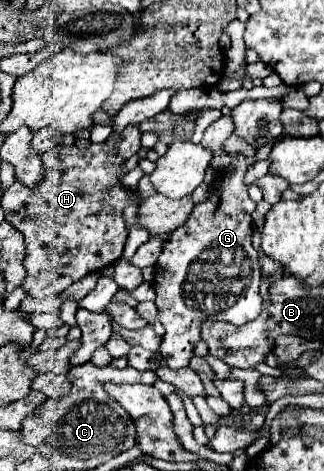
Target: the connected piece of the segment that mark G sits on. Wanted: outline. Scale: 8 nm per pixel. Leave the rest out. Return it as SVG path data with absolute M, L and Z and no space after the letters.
M222 115L205 129L201 143L213 153L211 165L217 171L217 181L211 185L207 201L199 203L187 223L175 229L171 239L163 243L163 253L157 261L153 281L157 293L155 305L159 309L159 321L167 331L161 341L161 355L171 369L189 365L199 341L199 323L203 319L223 319L241 325L255 319L261 311L261 267L257 251L251 245L251 213L255 201L251 201L247 185L243 185L245 171L255 163L255 157L231 157L223 151L223 141L233 131L234 123L229 115Z

